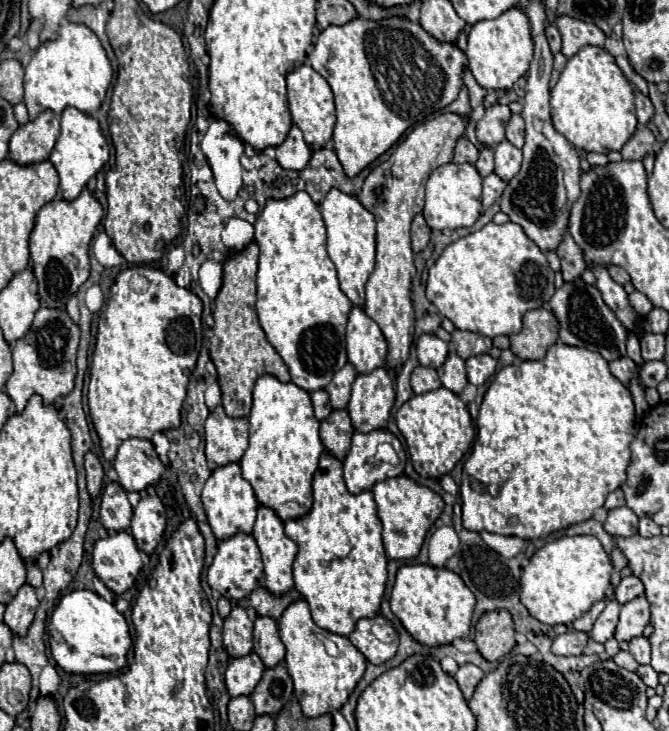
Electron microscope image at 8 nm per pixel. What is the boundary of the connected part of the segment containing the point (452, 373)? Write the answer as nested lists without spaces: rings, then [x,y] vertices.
[[[456,352],[448,354],[448,360],[438,368],[438,376],[442,380],[442,386],[448,388],[450,392],[454,392],[456,396],[462,394],[464,386],[468,384],[466,370],[464,370],[464,360]]]

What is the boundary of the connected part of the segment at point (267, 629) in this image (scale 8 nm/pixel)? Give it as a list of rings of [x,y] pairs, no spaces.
[[[256,618],[254,622],[254,652],[266,668],[274,668],[284,660],[284,644],[280,642],[276,620]]]

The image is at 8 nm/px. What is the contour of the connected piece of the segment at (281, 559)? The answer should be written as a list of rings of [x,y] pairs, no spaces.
[[[260,506],[252,532],[264,562],[264,588],[276,596],[284,596],[294,588],[292,562],[298,546],[284,534],[284,524],[272,510]]]

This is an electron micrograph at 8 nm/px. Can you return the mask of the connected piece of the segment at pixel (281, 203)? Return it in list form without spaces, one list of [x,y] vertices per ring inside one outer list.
[[[296,192],[284,200],[268,200],[264,210],[256,216],[254,222],[254,242],[260,248],[260,264],[258,264],[258,318],[260,326],[266,332],[268,342],[282,356],[284,364],[290,370],[292,382],[306,390],[316,392],[328,386],[332,376],[346,364],[346,320],[352,310],[352,302],[338,286],[334,262],[326,252],[326,228],[322,222],[320,208],[312,202],[306,192]]]

